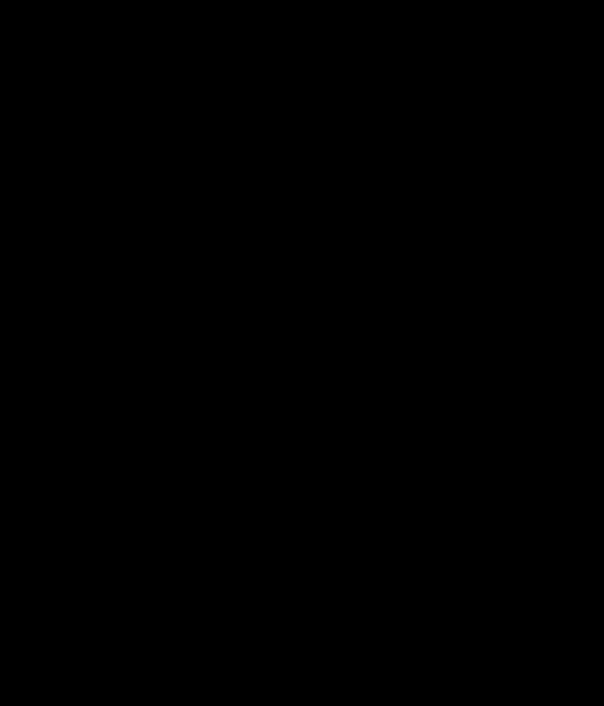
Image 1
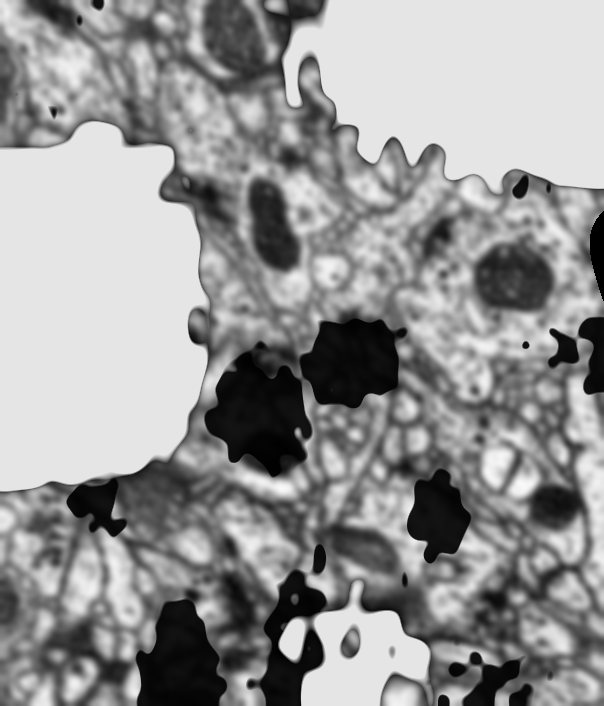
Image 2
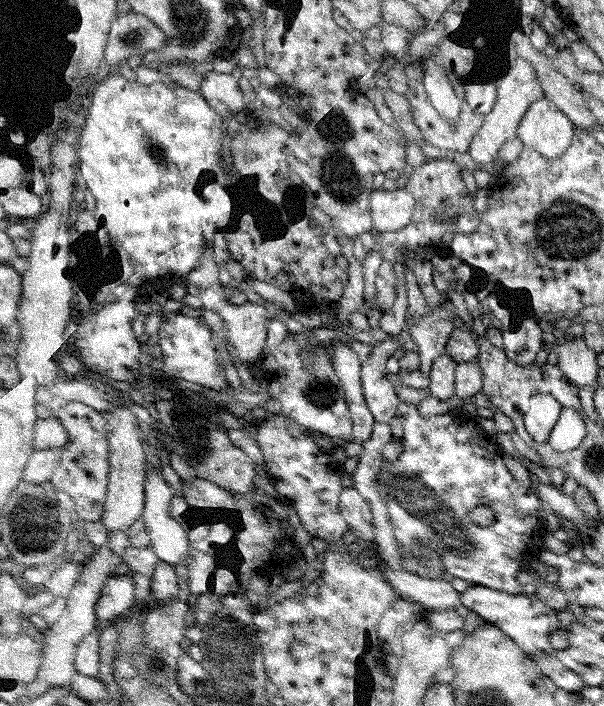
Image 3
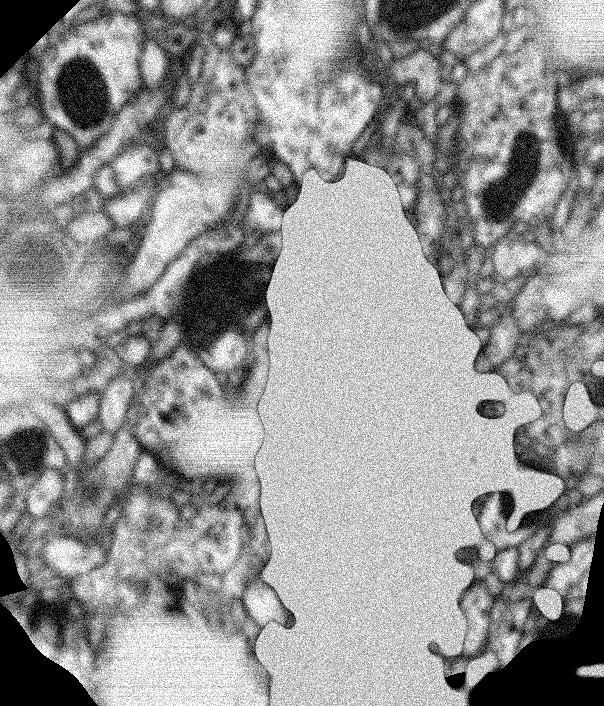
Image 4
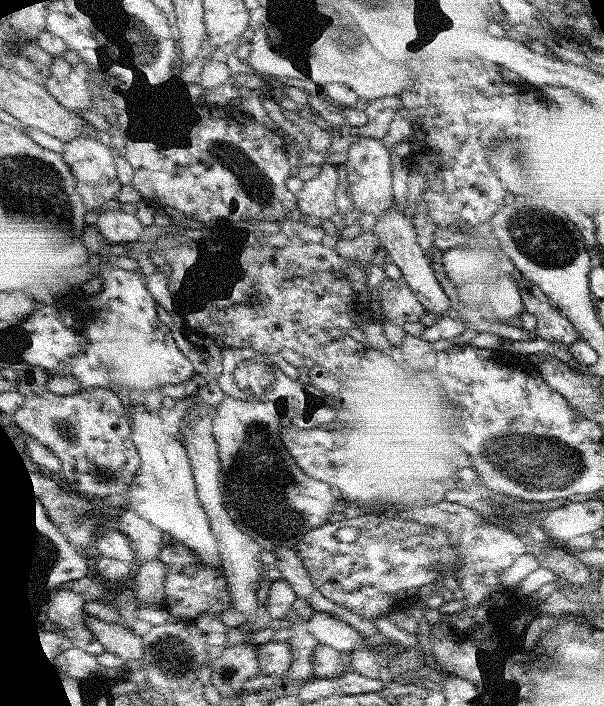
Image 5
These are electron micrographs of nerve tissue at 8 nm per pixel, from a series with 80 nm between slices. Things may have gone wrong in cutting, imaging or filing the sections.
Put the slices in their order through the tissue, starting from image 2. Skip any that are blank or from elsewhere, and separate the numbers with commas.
2, 3, 4, 5

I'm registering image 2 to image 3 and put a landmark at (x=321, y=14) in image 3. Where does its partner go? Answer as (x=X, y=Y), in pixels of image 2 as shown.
(x=220, y=110)

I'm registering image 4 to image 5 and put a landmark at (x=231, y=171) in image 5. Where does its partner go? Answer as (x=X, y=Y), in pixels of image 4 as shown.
(x=513, y=165)

